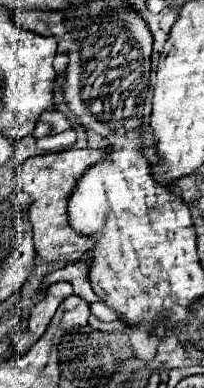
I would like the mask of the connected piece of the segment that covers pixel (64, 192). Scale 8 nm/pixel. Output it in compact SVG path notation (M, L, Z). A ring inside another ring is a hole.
M67 149L59 153L45 153L31 157L23 163L21 169L21 189L29 193L35 203L29 209L29 221L33 223L33 235L35 235L35 249L37 255L41 255L45 261L65 261L73 263L79 261L89 249L93 249L93 241L85 237L83 233L77 233L69 225L67 215L67 201L81 179L81 173L85 173L91 165L105 159L105 151L95 149Z

